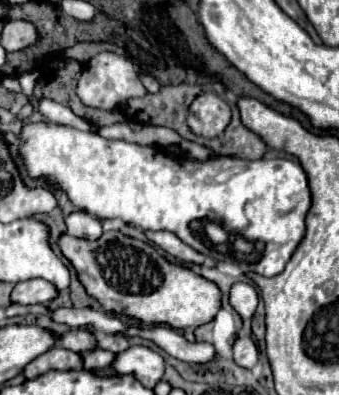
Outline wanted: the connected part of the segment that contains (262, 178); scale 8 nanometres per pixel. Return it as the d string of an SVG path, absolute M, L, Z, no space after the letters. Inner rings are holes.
M31 122L27 124L23 130L21 130L21 138L25 140L23 144L23 160L25 160L25 166L27 166L27 172L29 176L33 178L39 178L39 176L45 176L49 178L53 184L57 184L61 190L65 190L69 194L69 200L79 208L79 210L85 210L97 218L121 218L123 222L127 224L133 224L137 228L143 228L143 230L169 230L173 234L177 234L185 244L193 246L195 250L207 254L209 258L213 260L219 260L219 262L233 262L233 264L239 264L243 272L255 272L255 274L261 274L261 276L275 276L279 274L287 260L291 258L293 250L297 248L297 244L301 242L303 234L305 234L305 214L309 210L309 204L311 204L311 194L309 194L309 186L307 186L307 176L303 178L303 168L299 166L299 162L293 162L293 160L287 160L287 158L259 158L259 160L241 160L241 158L231 158L231 156L219 156L219 158L209 158L209 160L193 160L193 158L173 158L171 154L165 154L161 150L157 150L155 146L139 146L139 144L131 144L131 142L123 142L123 140L105 140L101 138L99 134L95 132L81 132L81 130L75 130L75 128L69 128L69 126L61 126L61 124L43 124L43 122ZM201 220L209 220L209 222L217 222L221 224L227 234L233 234L233 236L239 236L247 242L257 242L253 244L253 252L233 252L233 248L225 248L225 254L219 252L215 248L213 242L205 240L203 236L199 236L199 222Z

